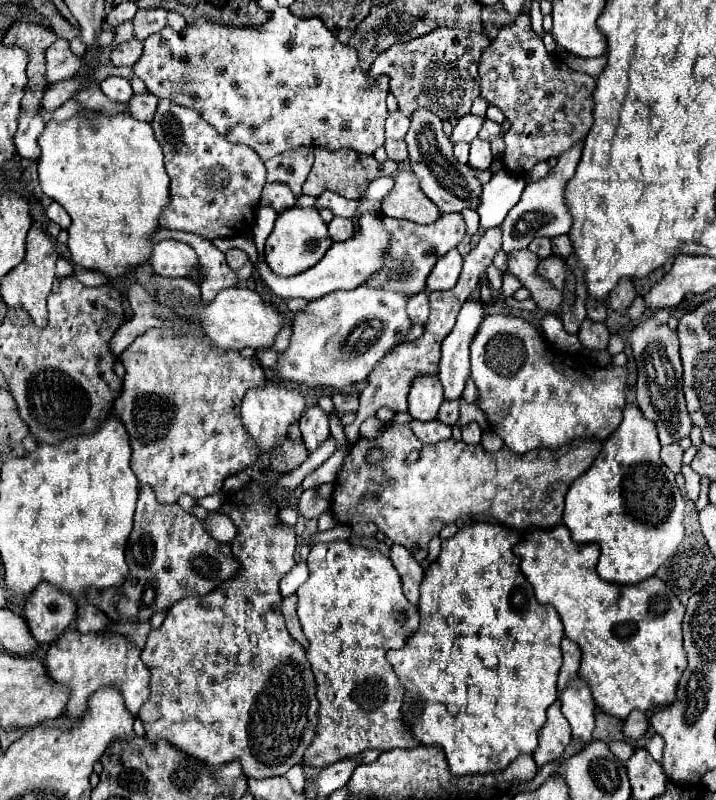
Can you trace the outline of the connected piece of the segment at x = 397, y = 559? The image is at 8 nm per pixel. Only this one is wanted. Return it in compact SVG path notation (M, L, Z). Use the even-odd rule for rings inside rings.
M393 544L391 546L391 562L395 566L395 570L401 576L401 584L403 584L403 594L407 596L407 600L411 604L419 602L419 586L423 580L423 568L421 564L407 552L407 548Z

